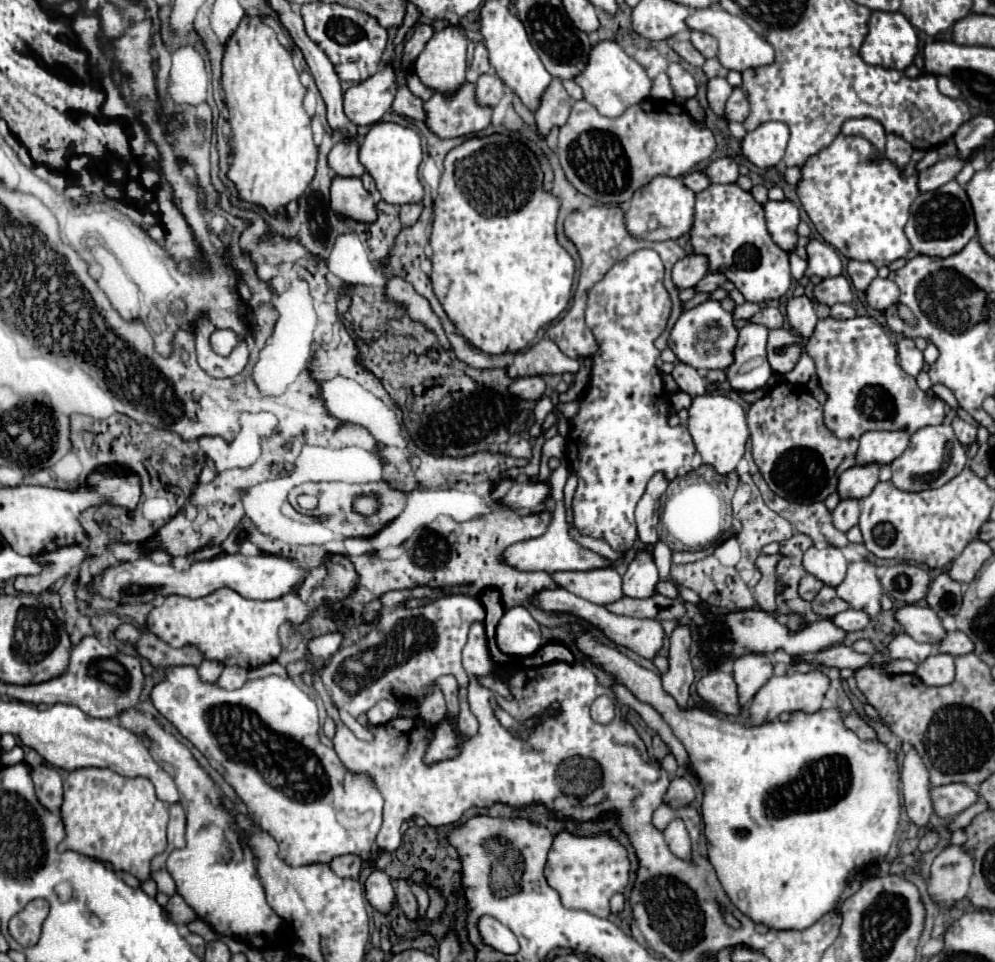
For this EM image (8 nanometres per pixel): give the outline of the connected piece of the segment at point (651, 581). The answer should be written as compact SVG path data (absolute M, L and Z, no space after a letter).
M638 551L628 571L624 573L624 593L626 597L650 597L654 595L654 585L658 583L658 571L654 565L654 557L648 551Z

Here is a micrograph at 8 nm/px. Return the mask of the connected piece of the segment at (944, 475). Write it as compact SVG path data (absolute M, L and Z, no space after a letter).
M942 423L936 427L924 427L912 435L908 449L898 459L892 461L892 483L898 489L906 491L924 491L942 487L952 477L956 477L966 467L966 463L968 463L966 447L956 439L954 429L950 425Z

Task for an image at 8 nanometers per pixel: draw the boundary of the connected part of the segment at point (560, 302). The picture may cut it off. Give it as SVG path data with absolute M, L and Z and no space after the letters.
M510 135L472 137L454 147L444 159L444 173L434 199L434 221L442 233L432 235L432 275L436 297L456 329L480 351L516 353L526 349L538 329L554 321L570 301L574 259L558 243L556 219L560 201L544 191L544 173L536 153Z

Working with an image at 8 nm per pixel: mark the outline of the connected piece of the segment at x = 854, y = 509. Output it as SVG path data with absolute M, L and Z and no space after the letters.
M842 499L832 513L834 513L834 525L838 525L838 529L842 531L848 531L850 527L858 525L860 503L856 499Z

